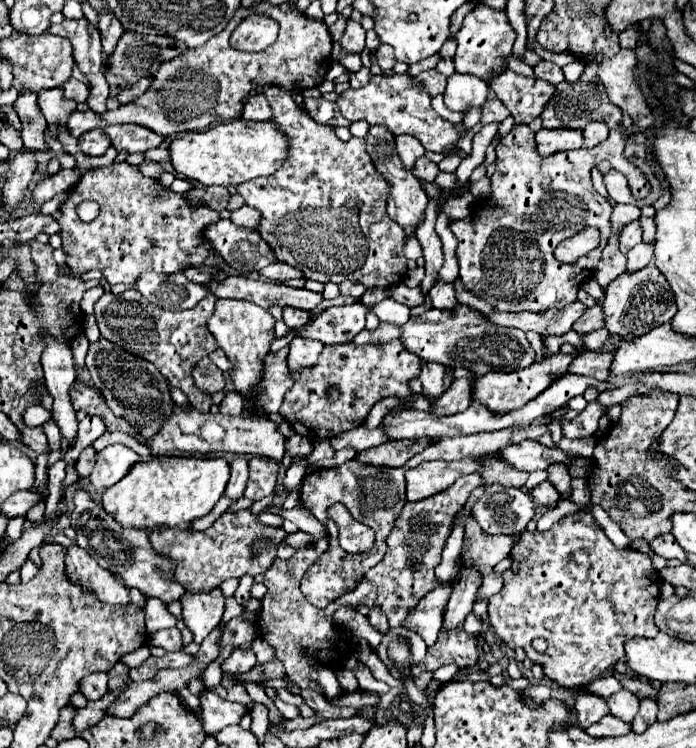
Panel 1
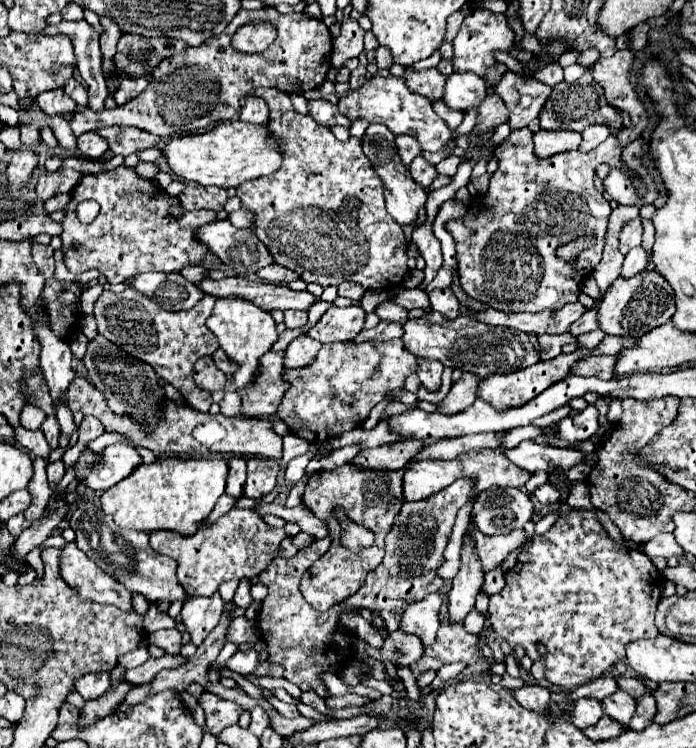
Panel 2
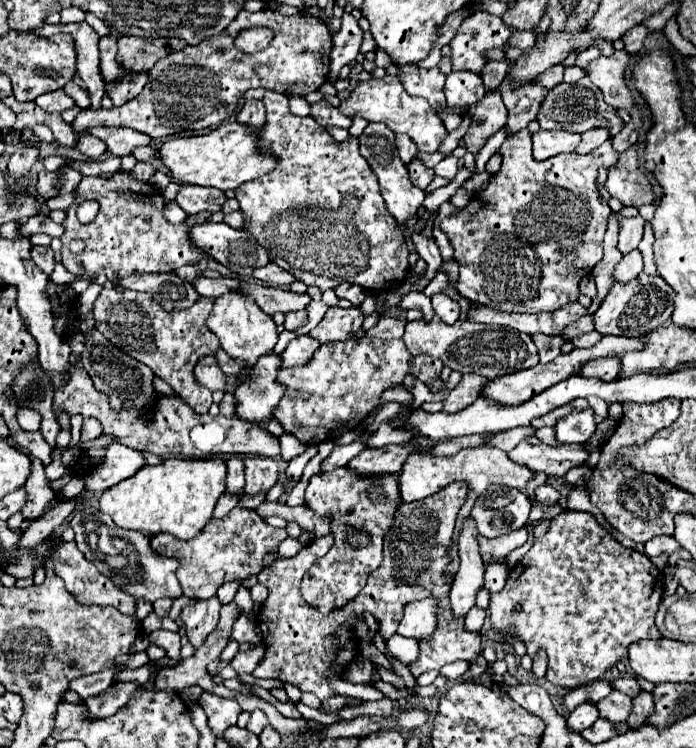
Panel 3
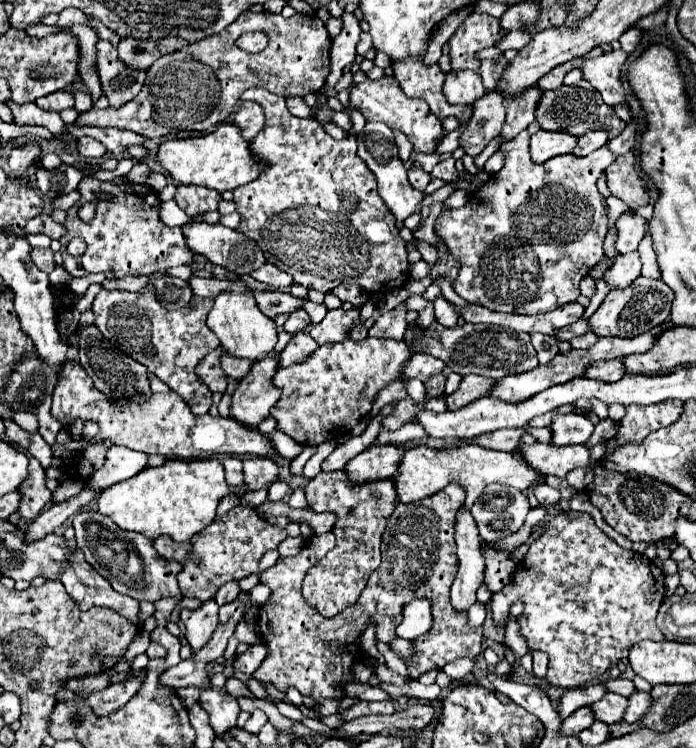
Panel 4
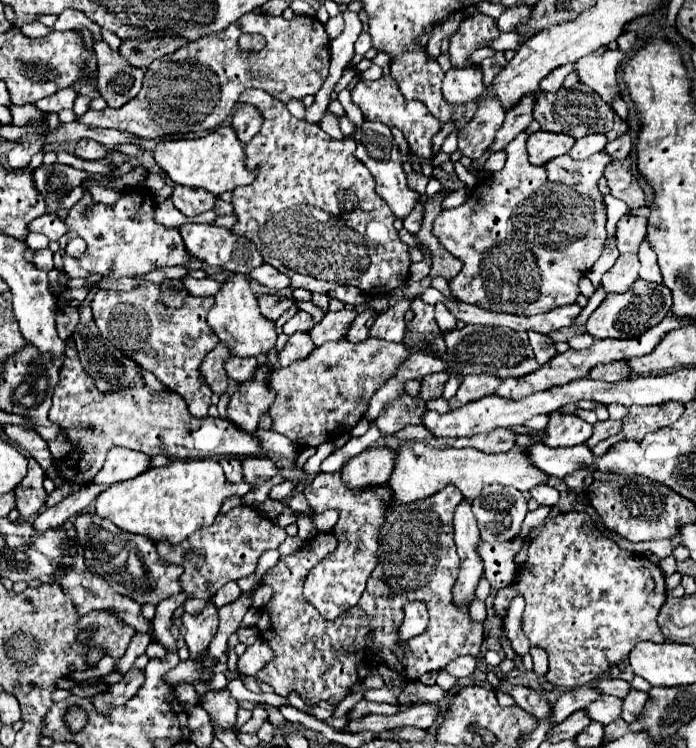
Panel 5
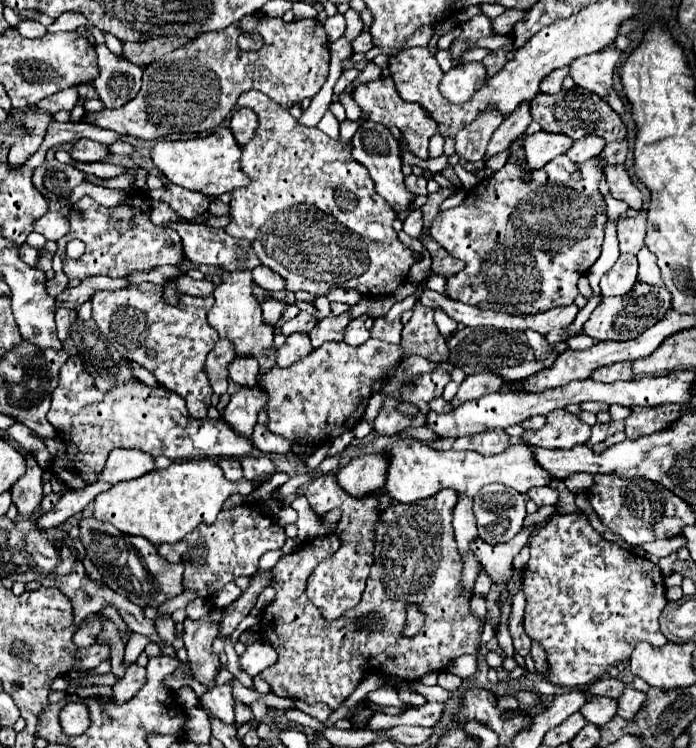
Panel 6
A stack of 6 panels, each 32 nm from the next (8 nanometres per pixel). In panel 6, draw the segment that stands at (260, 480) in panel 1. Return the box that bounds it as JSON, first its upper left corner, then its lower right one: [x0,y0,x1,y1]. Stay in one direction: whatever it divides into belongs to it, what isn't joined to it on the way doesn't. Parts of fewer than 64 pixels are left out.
[240,456,274,480]

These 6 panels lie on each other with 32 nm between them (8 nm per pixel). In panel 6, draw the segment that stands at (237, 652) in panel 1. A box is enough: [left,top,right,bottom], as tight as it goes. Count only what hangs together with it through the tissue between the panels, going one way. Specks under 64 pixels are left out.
[240,642,276,676]

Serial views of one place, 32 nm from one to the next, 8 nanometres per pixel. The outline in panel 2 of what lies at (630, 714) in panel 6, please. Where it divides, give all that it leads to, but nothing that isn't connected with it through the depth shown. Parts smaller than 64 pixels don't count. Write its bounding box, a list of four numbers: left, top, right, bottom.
[628,694,656,732]

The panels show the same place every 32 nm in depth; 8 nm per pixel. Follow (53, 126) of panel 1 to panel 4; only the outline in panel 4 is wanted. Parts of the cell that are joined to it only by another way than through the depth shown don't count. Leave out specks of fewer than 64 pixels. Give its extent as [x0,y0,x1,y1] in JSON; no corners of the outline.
[36,92,74,110]

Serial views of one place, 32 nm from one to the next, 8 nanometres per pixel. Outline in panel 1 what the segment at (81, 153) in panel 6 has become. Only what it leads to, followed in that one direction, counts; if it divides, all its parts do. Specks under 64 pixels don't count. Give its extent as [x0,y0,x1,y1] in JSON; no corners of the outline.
[78,128,110,156]

